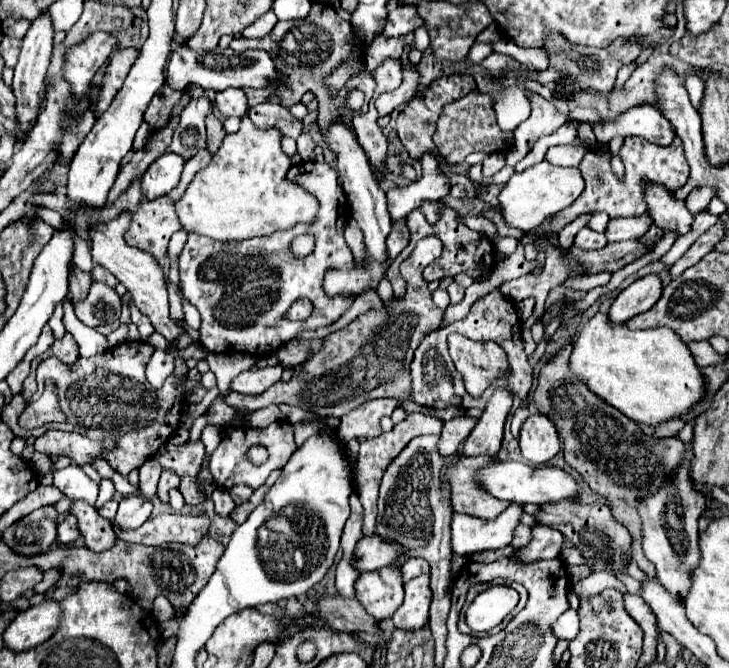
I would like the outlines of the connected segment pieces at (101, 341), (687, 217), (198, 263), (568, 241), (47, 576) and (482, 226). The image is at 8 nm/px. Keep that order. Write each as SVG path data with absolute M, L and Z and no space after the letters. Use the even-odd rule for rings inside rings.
M68 297L63 302L65 308L65 328L75 336L79 348L81 348L81 356L93 356L99 354L101 348L107 348L108 343L104 335L97 332L94 328L90 328L81 324L75 316L73 316L73 305Z
M649 184L649 192L645 192L645 200L649 200L649 214L661 230L671 230L675 236L683 236L691 230L693 214L687 210L683 200L675 200L671 192L665 188L657 188L657 184Z
M299 162L287 172L287 180L313 194L319 202L319 214L311 224L295 224L291 230L243 242L213 242L191 232L179 254L181 294L199 310L199 342L215 354L243 352L265 356L281 348L301 330L315 330L333 324L351 304L353 298L325 298L321 280L327 268L351 268L353 254L345 244L343 226L349 216L345 192L337 182L337 172L327 162ZM299 234L315 236L315 252L307 258L295 258L289 250L291 240ZM307 296L313 302L313 314L301 322L281 320L293 300Z
M581 216L581 220L575 220L575 224L567 224L565 226L565 230L561 230L561 234L559 234L559 246L563 248L563 250L567 250L567 248L571 248L573 246L573 238L575 238L575 234L587 224L587 220L589 220L591 216Z
M51 568L51 570L47 570L45 574L43 574L43 580L37 584L37 588L33 588L33 592L47 592L53 584L55 584L55 580L61 576L61 572L57 570L57 568Z
M463 216L463 218L461 218L461 222L463 222L467 228L481 232L481 234L483 234L483 236L487 236L489 240L497 236L493 222L485 220L485 218L479 218L479 216Z

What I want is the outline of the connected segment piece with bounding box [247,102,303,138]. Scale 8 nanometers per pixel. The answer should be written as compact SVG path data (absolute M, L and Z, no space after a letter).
M271 102L257 104L249 108L247 116L257 128L263 128L263 130L277 128L281 136L287 136L287 138L297 138L303 130L303 122L293 118L287 108L279 108L279 104L271 104Z

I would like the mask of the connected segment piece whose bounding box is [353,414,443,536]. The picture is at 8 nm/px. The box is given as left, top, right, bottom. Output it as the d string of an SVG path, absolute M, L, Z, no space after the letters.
M409 414L403 422L399 422L391 432L383 432L377 440L369 440L361 444L361 452L357 456L355 468L353 468L353 482L355 488L359 492L359 500L363 504L363 536L373 536L373 528L375 528L375 512L377 512L377 498L379 498L379 484L383 478L385 468L389 466L389 462L415 438L415 436L423 436L423 434L439 434L443 428L443 422L429 416L429 414Z

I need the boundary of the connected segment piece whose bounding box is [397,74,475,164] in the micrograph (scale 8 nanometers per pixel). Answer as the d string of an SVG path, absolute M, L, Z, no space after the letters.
M455 74L455 76L443 76L443 78L433 80L421 94L417 94L411 102L405 104L405 108L397 116L397 136L399 136L401 144L405 146L405 150L409 152L409 156L413 160L421 160L421 156L425 152L433 152L433 156L439 160L439 164L447 164L447 160L437 152L437 146L433 144L435 122L437 122L437 116L441 114L441 108L445 104L449 104L449 102L465 96L471 90L475 90L475 80L471 76L459 76L459 74Z

